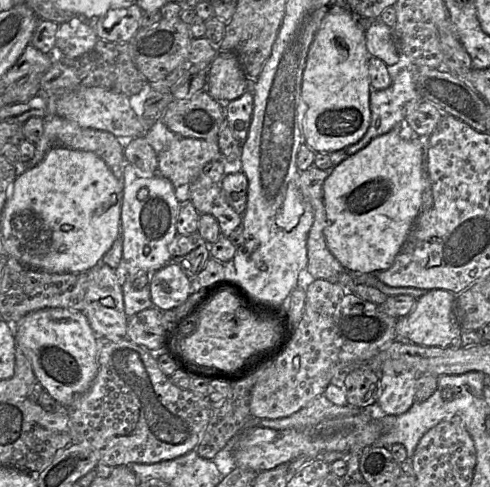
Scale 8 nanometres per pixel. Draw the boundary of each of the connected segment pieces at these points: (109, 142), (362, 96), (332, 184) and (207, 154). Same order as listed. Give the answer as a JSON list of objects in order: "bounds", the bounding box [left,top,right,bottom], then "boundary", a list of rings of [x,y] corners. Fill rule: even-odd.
[{"bounds":[16,115,128,181],"boundary":[[[50,115],[44,119],[44,132],[41,139],[35,143],[34,157],[26,163],[16,163],[16,175],[36,166],[52,147],[64,146],[76,150],[90,151],[98,155],[111,170],[113,175],[122,181],[124,168],[128,164],[124,157],[124,141],[117,138],[107,131],[101,131],[91,128],[83,128],[76,122],[64,119],[56,115]]]},{"bounds":[299,7,372,153],"boundary":[[[333,7],[323,19],[320,29],[318,30],[308,52],[306,66],[302,77],[301,96],[299,103],[299,123],[301,125],[305,143],[316,153],[331,153],[355,144],[365,135],[370,126],[370,93],[372,92],[372,87],[370,85],[368,65],[372,56],[366,47],[365,30],[358,23],[357,17],[360,17],[360,15],[354,15],[348,7]]]},{"bounds":[324,122,424,274],"boundary":[[[403,122],[335,166],[324,181],[324,237],[346,271],[376,274],[392,267],[420,214],[423,160],[424,140]]]},{"bounds":[157,136,222,203],"boundary":[[[177,136],[157,155],[157,159],[158,174],[172,183],[175,197],[181,203],[190,200],[190,186],[203,167],[208,162],[222,160],[222,156],[216,141]]]}]

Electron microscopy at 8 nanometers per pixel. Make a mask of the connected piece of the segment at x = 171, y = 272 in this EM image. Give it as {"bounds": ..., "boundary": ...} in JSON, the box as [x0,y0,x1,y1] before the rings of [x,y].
{"bounds":[150,263,191,311],"boundary":[[[167,263],[150,278],[150,297],[153,306],[161,311],[177,308],[191,293],[191,279],[175,263]]]}

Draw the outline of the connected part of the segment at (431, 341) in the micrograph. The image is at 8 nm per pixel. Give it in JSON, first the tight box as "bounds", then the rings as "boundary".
{"bounds":[396,290,462,347],"boundary":[[[429,290],[417,299],[414,309],[408,315],[397,319],[396,338],[406,339],[421,346],[449,347],[452,340],[462,332],[455,313],[455,300],[456,295],[449,291]]]}

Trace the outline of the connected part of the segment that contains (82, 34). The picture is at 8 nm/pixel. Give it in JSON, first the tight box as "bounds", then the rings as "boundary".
{"bounds":[55,16,97,58],"boundary":[[[75,16],[59,25],[55,51],[59,56],[77,58],[90,51],[97,40],[93,22]]]}

